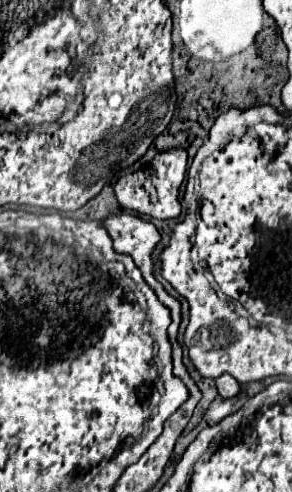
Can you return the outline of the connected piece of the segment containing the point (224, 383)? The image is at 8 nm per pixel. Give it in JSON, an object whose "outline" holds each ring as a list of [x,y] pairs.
{"outline":[[[222,374],[222,376],[216,378],[216,388],[218,388],[218,394],[222,398],[232,398],[232,396],[238,394],[240,384],[230,374]]]}

